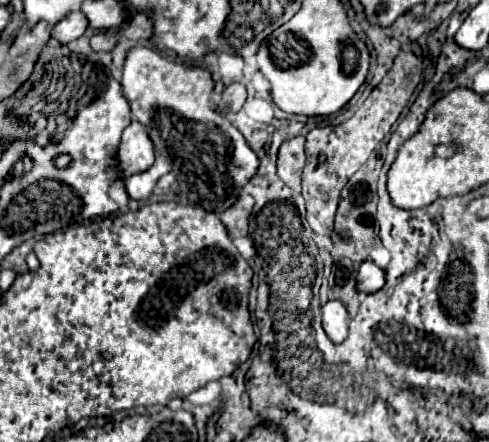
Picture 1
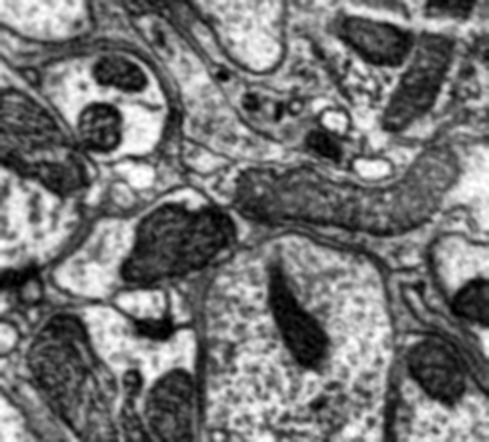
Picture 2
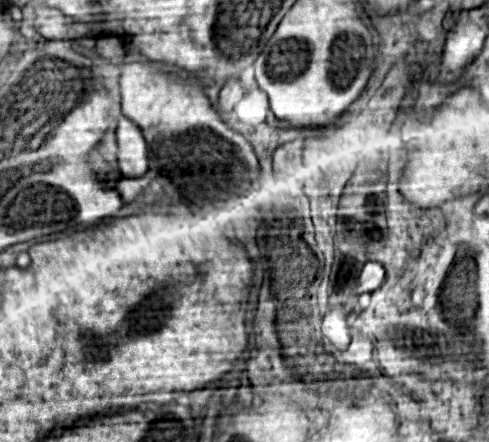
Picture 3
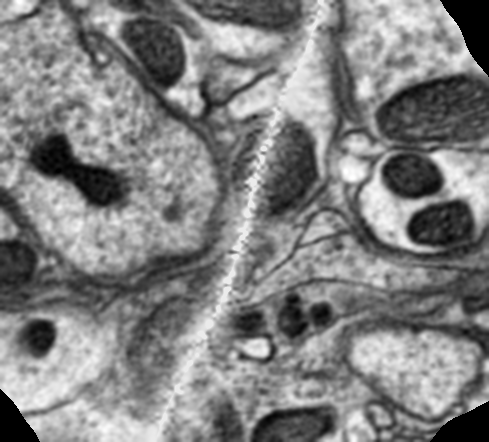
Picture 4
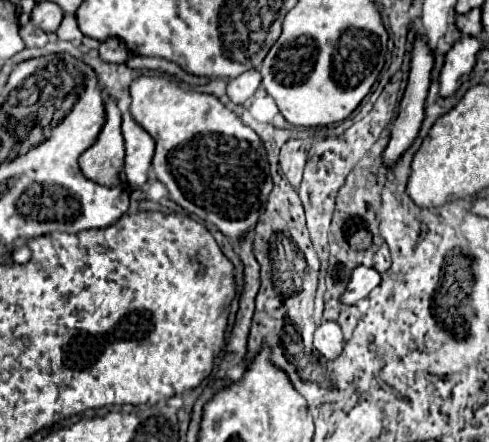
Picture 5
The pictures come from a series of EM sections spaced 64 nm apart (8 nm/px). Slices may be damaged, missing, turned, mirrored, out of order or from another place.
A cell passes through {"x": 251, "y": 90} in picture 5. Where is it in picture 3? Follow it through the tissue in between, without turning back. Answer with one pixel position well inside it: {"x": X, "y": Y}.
{"x": 231, "y": 93}

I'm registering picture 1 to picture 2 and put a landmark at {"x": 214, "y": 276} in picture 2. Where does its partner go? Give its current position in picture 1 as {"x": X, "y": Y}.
{"x": 183, "y": 208}

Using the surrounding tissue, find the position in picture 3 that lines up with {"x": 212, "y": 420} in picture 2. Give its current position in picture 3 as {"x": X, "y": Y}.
{"x": 39, "y": 251}

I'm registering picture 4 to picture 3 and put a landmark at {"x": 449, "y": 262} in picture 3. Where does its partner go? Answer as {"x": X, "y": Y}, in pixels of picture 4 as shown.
{"x": 310, "y": 408}

